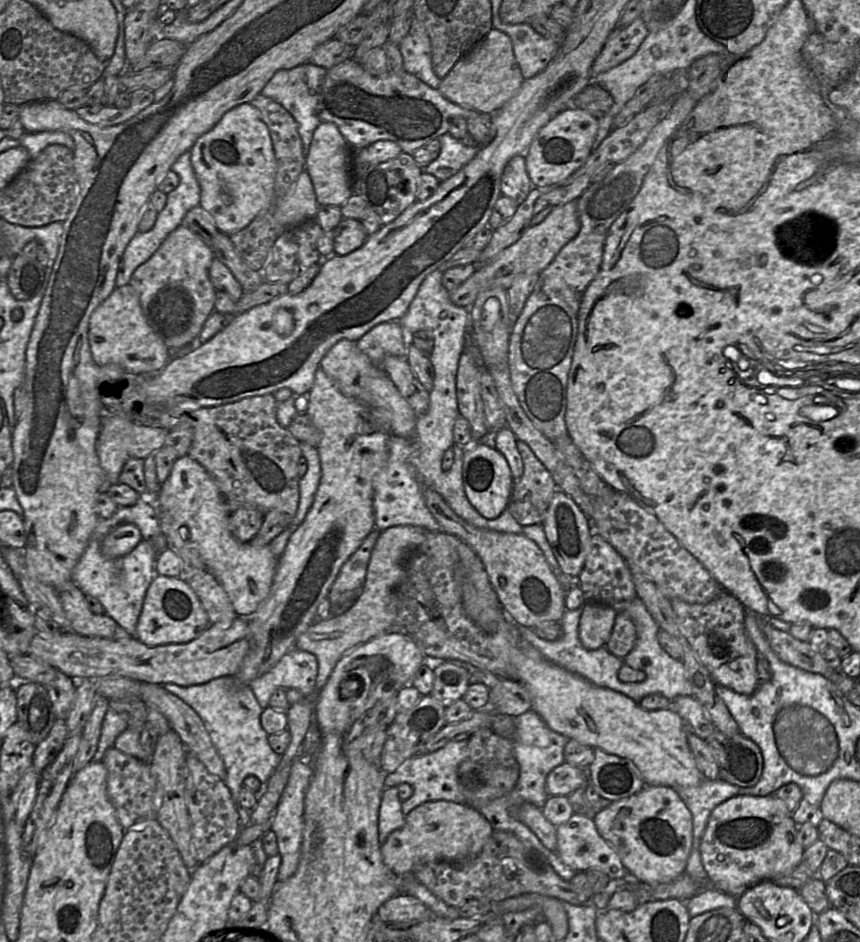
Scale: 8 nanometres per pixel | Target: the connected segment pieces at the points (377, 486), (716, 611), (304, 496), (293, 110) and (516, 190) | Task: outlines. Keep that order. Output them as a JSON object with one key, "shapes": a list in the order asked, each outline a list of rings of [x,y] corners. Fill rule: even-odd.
{"shapes":[[[[436,269],[428,274],[421,282],[416,295],[411,301],[406,313],[399,323],[408,335],[408,343],[415,345],[421,352],[426,354],[434,369],[433,387],[429,392],[429,406],[425,414],[417,416],[416,426],[409,437],[391,436],[389,441],[389,456],[386,465],[375,476],[373,482],[373,513],[375,528],[384,531],[393,526],[413,525],[419,526],[428,532],[437,532],[441,528],[436,522],[428,508],[421,492],[422,486],[427,486],[437,492],[452,511],[468,524],[480,528],[503,533],[522,533],[522,526],[515,520],[506,508],[500,516],[495,519],[487,519],[480,515],[468,501],[463,487],[462,466],[466,447],[455,445],[453,439],[453,427],[457,417],[460,415],[456,393],[456,375],[459,358],[465,350],[465,330],[468,324],[468,308],[453,304],[449,297],[449,291],[442,284],[443,273]],[[452,448],[454,461],[449,470],[443,470],[441,466],[442,457],[446,450]]],[[[726,590],[705,604],[691,604],[680,598],[670,600],[682,634],[714,681],[737,693],[753,694],[760,684],[756,670],[759,653],[746,631],[744,605]]],[[[300,443],[300,449],[307,462],[307,471],[299,479],[299,504],[291,524],[293,530],[303,522],[311,508],[321,478],[321,464],[317,449],[307,443]]],[[[304,63],[288,70],[277,71],[259,93],[282,105],[295,119],[303,144],[303,154],[306,158],[309,152],[313,134],[321,123],[317,110],[319,94],[326,70],[322,67]]],[[[516,155],[506,164],[501,177],[501,193],[521,204],[533,188],[523,155]]]]}

